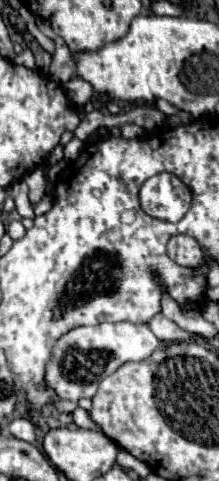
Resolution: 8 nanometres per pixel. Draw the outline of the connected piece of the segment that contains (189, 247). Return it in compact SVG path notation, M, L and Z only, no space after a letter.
M178 234L168 242L168 256L180 266L198 266L202 264L202 250L192 236Z

